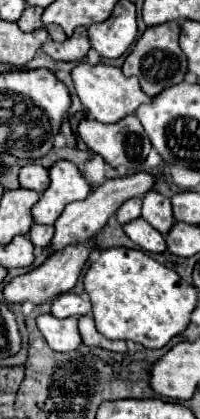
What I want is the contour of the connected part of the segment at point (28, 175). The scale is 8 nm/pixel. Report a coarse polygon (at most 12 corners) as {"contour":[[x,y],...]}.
{"contour":[[29,163],[21,169],[19,183],[43,193],[49,187],[49,171]]}

